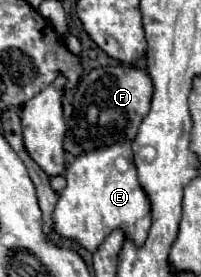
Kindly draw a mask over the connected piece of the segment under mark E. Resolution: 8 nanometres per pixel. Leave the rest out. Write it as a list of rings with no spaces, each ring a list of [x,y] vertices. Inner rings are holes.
[[[116,145],[116,147],[102,147],[100,151],[92,151],[88,155],[76,157],[66,167],[66,181],[68,185],[58,197],[56,209],[52,213],[54,231],[70,241],[78,241],[84,249],[94,253],[102,241],[116,229],[124,233],[128,241],[136,247],[142,247],[150,227],[150,203],[144,195],[142,187],[138,185],[136,167],[130,159],[130,169],[120,173],[114,167],[114,161],[122,155],[130,157],[130,145]]]

